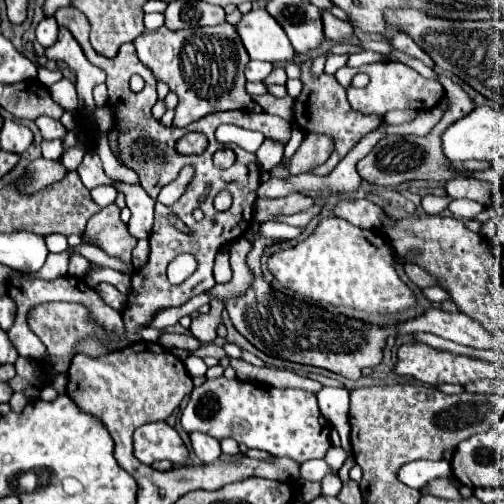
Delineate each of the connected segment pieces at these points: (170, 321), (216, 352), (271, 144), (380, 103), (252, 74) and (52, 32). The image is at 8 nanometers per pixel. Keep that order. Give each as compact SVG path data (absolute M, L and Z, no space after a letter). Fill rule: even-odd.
M200 294L200 296L188 300L188 302L182 304L182 306L176 306L176 308L164 308L162 312L156 312L156 318L152 318L150 326L154 326L154 328L174 326L174 324L178 324L178 320L180 320L182 316L190 316L190 314L196 312L202 304L208 304L208 302L210 302L210 298L208 298L206 294Z
M202 344L198 350L194 350L192 352L194 356L200 356L200 358L204 358L204 356L214 356L214 358L226 358L226 352L220 348L220 346L216 346L216 344Z
M264 140L264 144L262 144L262 146L258 148L258 152L256 152L256 158L258 158L260 168L270 170L270 168L274 168L276 164L280 164L282 150L284 150L284 146L282 146L280 142L274 142L274 140Z
M374 62L374 64L364 64L364 66L358 66L358 68L340 68L336 72L336 80L346 88L348 92L348 102L350 102L350 108L360 112L360 114L366 114L366 116L380 116L384 118L388 112L392 110L430 110L434 108L440 98L444 96L444 88L440 82L434 82L434 80L426 80L422 78L414 68L402 64L402 62ZM358 72L364 72L370 76L370 84L366 88L352 88L350 86L350 80L354 74Z
M250 60L250 64L246 66L246 78L248 78L248 82L262 82L272 70L274 70L274 66L268 62Z
M48 16L48 18L44 18L38 24L38 28L36 28L36 40L44 48L48 48L48 46L52 46L56 42L56 38L58 38L58 24L56 24L54 16Z

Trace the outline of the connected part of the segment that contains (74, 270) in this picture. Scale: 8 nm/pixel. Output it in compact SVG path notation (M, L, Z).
M72 254L72 258L70 258L70 272L68 272L68 274L82 278L82 276L86 274L88 268L90 268L90 262L88 262L84 256L80 256L80 254Z

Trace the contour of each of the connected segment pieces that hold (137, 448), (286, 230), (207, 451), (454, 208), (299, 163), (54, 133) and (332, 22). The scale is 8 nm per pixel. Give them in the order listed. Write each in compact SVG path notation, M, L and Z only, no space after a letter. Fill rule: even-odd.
M148 422L134 432L134 456L144 464L170 460L182 466L188 462L188 448L170 424Z
M264 222L260 224L260 234L270 236L270 238L296 238L302 232L302 228L286 226L286 224L274 224L274 222Z
M192 432L190 434L192 440L192 448L196 452L196 456L204 462L204 464L214 464L220 456L222 456L222 448L220 442L208 434L200 434L200 432Z
M452 200L448 210L456 216L456 218L462 218L462 220L472 220L476 218L480 212L486 210L484 204L480 202L474 202L474 200Z
M306 134L300 148L296 150L296 154L292 156L288 164L289 171L292 174L302 174L302 172L310 172L312 168L318 168L320 164L328 160L332 146L334 144L330 136Z
M40 116L36 120L36 124L38 124L40 132L42 132L42 138L46 138L46 140L54 140L54 138L62 140L68 134L68 130L62 126L60 120L52 120L48 116Z
M322 12L322 20L324 20L324 34L332 42L342 42L344 38L354 36L354 28L348 22L332 16L330 12Z

